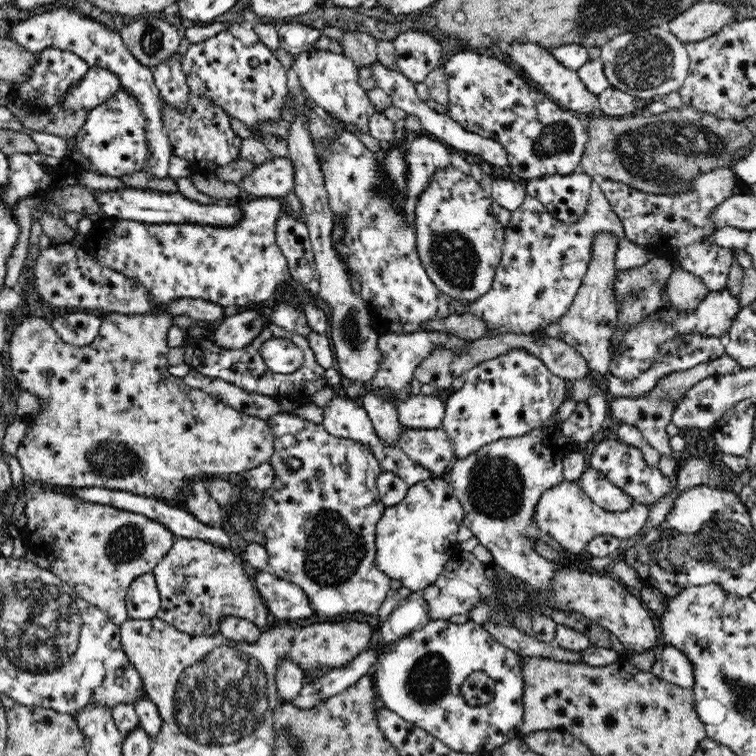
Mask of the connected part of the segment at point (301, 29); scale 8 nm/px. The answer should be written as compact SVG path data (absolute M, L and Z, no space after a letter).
M302 22L283 23L278 28L277 33L281 42L281 48L295 56L312 49L314 41L320 38L318 30Z

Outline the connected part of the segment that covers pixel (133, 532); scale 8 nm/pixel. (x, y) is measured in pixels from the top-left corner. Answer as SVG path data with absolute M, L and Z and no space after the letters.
M34 488L33 495L26 498L27 525L20 536L29 554L44 556L50 561L52 572L67 582L74 592L98 607L114 623L120 626L129 619L126 606L128 587L142 574L148 574L161 562L171 549L172 534L165 526L147 516L126 510L80 501L62 494Z

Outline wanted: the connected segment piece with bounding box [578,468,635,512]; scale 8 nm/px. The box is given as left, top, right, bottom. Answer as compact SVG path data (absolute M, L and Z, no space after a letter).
M588 468L587 472L582 474L578 480L580 487L586 495L604 510L610 512L626 512L635 504L633 499L620 491L618 487L610 483L594 469Z

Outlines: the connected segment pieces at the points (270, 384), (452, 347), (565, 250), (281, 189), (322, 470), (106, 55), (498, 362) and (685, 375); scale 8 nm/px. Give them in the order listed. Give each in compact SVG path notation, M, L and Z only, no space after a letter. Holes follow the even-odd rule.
M270 322L262 327L258 336L251 340L244 348L226 350L216 346L212 338L206 338L198 342L194 346L194 360L191 362L190 368L197 370L200 374L208 378L217 378L218 380L225 380L230 384L235 384L249 393L258 393L262 396L273 397L277 401L282 401L286 398L297 400L300 397L311 397L315 392L322 390L328 386L326 379L324 379L325 369L316 363L312 349L308 345L307 337L298 333L286 330L278 325ZM282 337L290 339L300 350L303 350L305 355L305 363L302 368L299 368L292 374L276 374L266 368L263 358L260 356L260 347L268 339Z
M420 331L414 334L384 334L378 338L378 347L384 351L384 362L380 370L376 372L376 378L370 382L360 405L369 414L372 425L381 440L384 440L388 447L397 447L398 436L402 432L402 425L398 418L398 392L407 389L407 385L414 380L414 372L420 362L424 362L428 356L432 356L434 350L445 348L450 352L464 354L466 348L471 348L472 341L458 337L448 331Z
M597 177L591 182L586 212L574 224L556 220L538 199L527 194L523 203L511 211L501 261L490 290L470 306L452 299L452 314L470 312L484 319L488 323L488 336L506 332L542 336L541 328L558 322L573 303L585 277L592 237L596 232L613 232L618 237L617 272L644 266L658 257L650 245L638 244L625 237L623 224L601 191Z
M274 158L273 161L256 165L255 169L244 174L238 187L255 199L268 196L283 196L293 188L293 166L289 158Z
M282 413L274 416L270 416L269 424L274 432L275 437L275 454L270 460L273 464L273 468L276 468L276 480L274 485L265 491L265 500L263 501L264 508L260 510L260 514L252 516L250 523L252 523L252 529L256 528L260 532L264 532L267 536L267 545L264 547L268 551L270 567L273 569L273 574L280 577L282 580L297 584L307 596L310 608L315 614L322 614L322 616L334 617L334 616L346 616L346 614L362 614L362 616L372 616L377 614L380 610L381 604L390 592L390 581L384 573L378 571L376 567L376 547L375 547L375 526L381 519L382 513L386 508L381 502L378 493L377 476L381 473L382 467L376 460L376 457L372 455L370 449L366 449L364 444L360 444L356 441L337 438L332 436L326 431L325 426L321 424L313 424L300 419L297 415L292 413ZM289 458L297 458L302 461L302 466L298 470L293 470L290 466L287 466L287 460Z
M64 8L32 16L30 20L15 26L13 32L14 34L6 37L30 51L38 54L46 48L68 51L81 58L88 66L108 69L114 76L117 76L124 91L136 99L145 120L147 155L142 170L160 178L168 177L170 157L174 149L170 143L168 129L162 123L164 122L162 98L155 84L153 71L142 66L142 63L132 56L120 33L114 33L99 23L76 14L74 10L64 10Z
M510 350L506 354L479 362L466 372L464 386L454 392L446 401L443 430L452 436L458 459L466 458L490 443L504 438L524 436L548 423L555 412L570 399L566 379L549 371L549 368L525 350Z
M725 352L716 360L703 362L684 370L670 371L662 375L656 381L656 384L642 396L626 397L608 395L608 401L606 402L608 403L608 412L610 412L610 416L612 416L614 422L628 424L638 429L642 437L651 447L659 451L660 455L673 456L677 458L680 463L683 463L684 460L688 461L690 459L688 459L686 454L682 454L682 452L674 453L674 451L672 451L670 447L670 436L667 434L667 426L671 423L671 414L675 406L684 398L685 392L703 378L714 375L732 374L741 368L742 365L740 365L740 361L733 359L732 356Z

